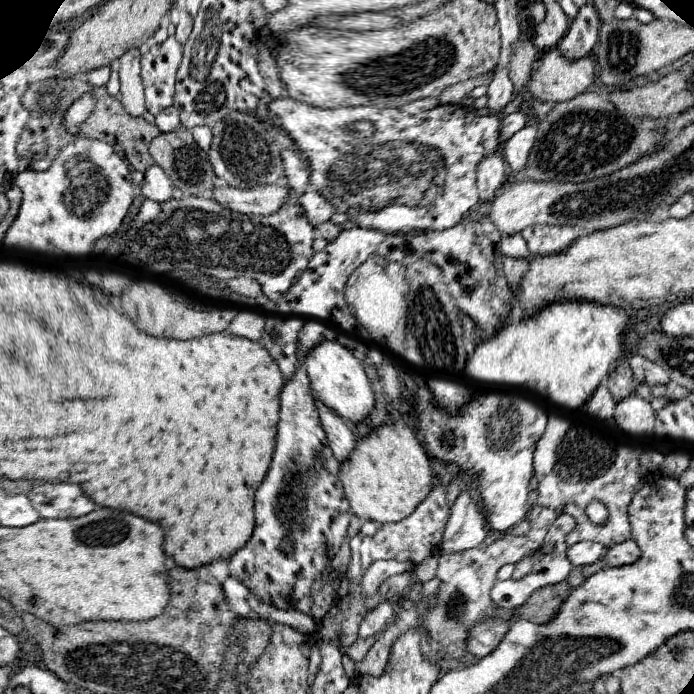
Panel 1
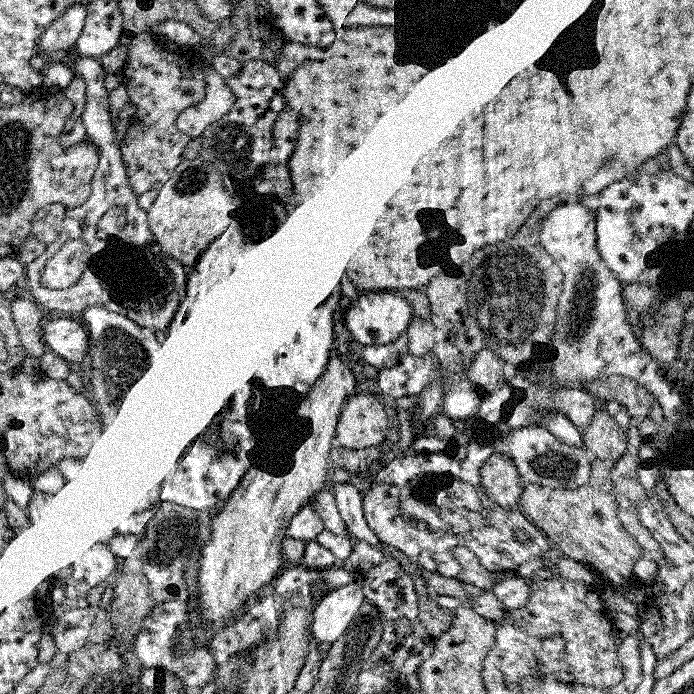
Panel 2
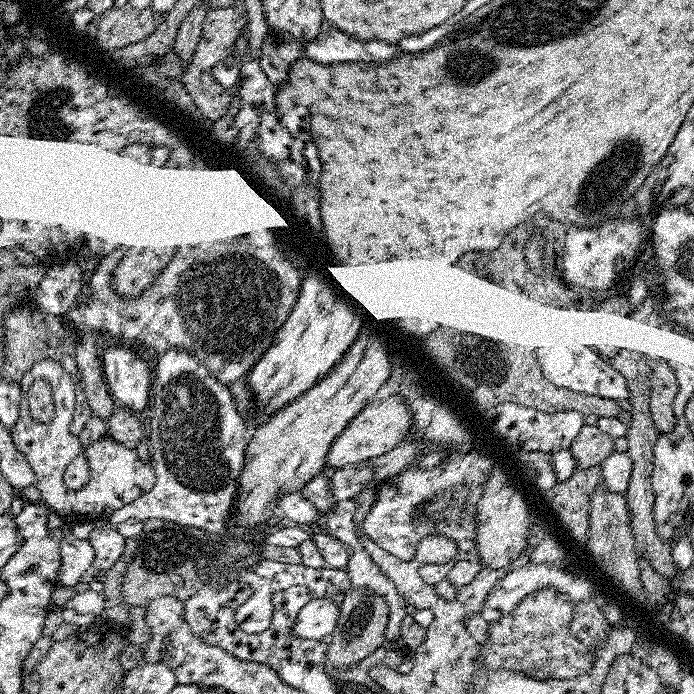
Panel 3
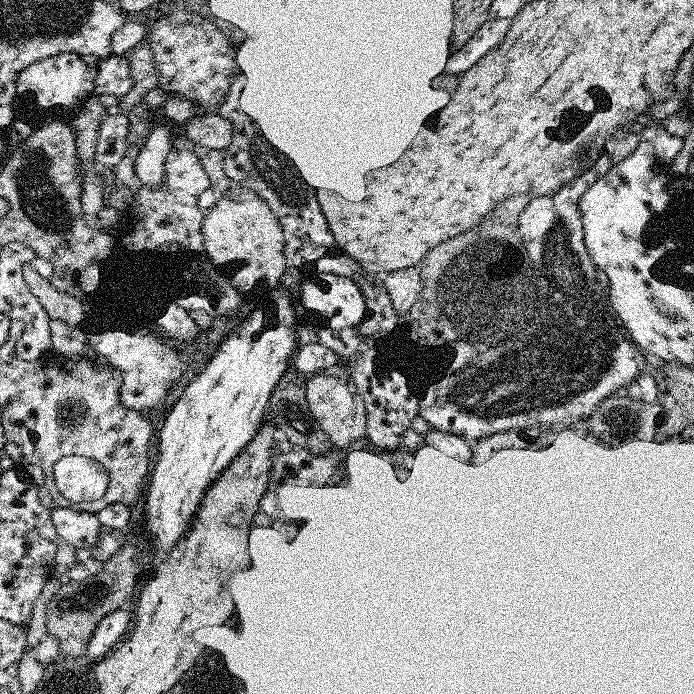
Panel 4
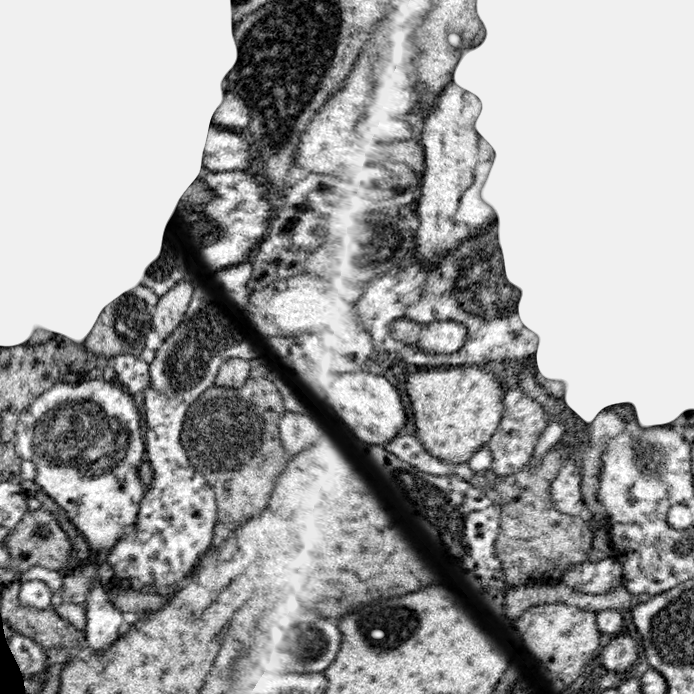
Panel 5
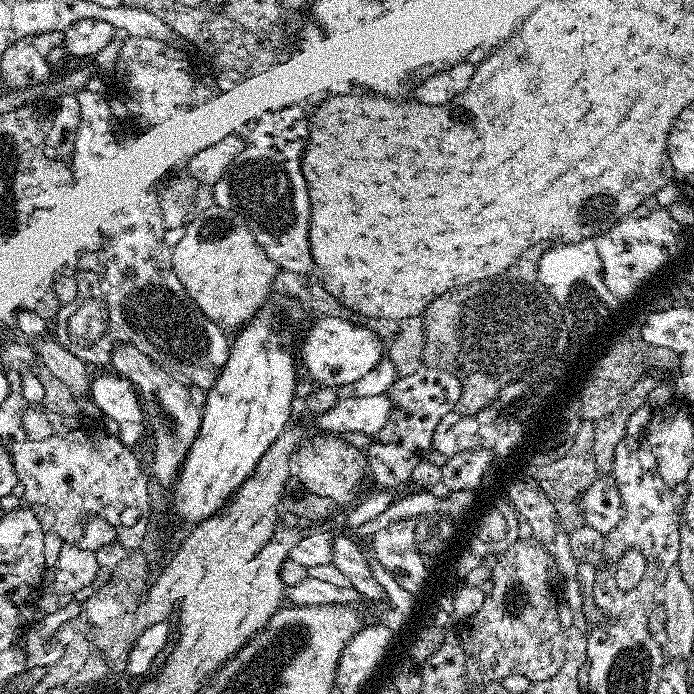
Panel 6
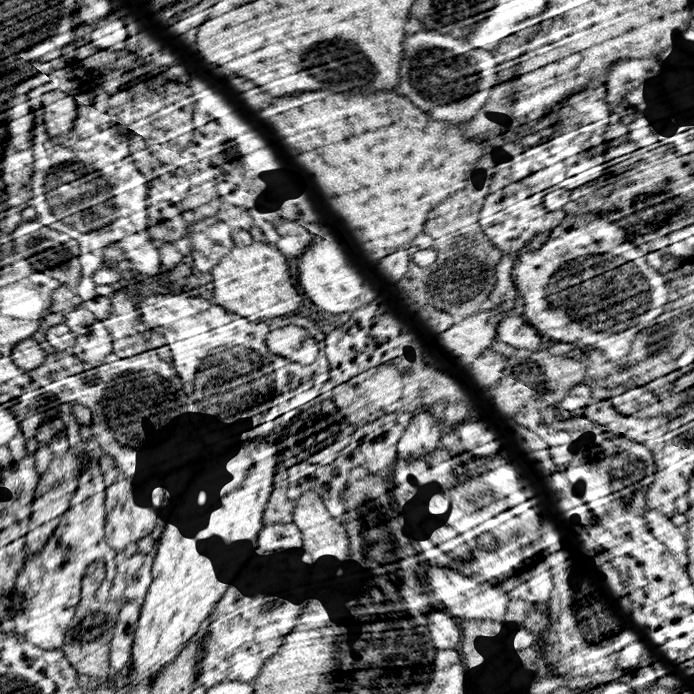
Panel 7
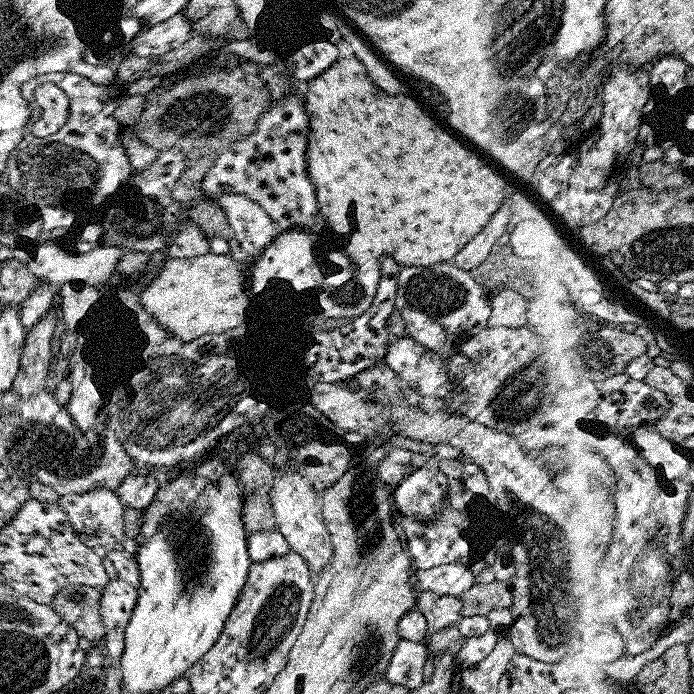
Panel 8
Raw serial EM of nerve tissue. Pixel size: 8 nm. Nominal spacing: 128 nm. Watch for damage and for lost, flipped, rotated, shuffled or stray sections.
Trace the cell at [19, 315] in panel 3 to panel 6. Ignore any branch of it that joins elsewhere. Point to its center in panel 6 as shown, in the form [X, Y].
[59, 398]

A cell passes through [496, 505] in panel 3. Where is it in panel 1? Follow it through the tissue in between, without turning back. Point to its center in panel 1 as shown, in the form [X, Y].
[265, 200]

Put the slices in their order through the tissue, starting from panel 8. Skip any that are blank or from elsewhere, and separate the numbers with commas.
8, 7, 5, 1, 4, 6, 2, 3

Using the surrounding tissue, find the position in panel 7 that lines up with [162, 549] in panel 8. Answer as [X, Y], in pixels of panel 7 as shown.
[180, 542]

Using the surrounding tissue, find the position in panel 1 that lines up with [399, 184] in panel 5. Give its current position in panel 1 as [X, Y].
[489, 302]

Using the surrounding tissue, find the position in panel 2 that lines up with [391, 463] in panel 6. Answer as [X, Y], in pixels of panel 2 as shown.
[417, 422]

